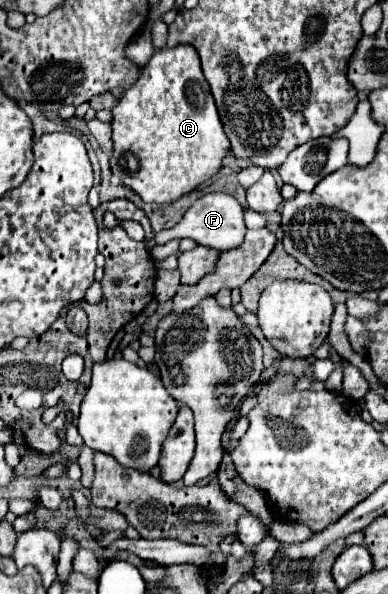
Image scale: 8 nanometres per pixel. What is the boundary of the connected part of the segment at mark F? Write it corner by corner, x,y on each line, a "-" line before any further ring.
207,193
203,197
199,197
183,215
183,219
167,231
161,231
155,235
155,243
167,243
169,239
183,239
183,237
191,237
195,239
199,245
205,247
213,247
217,251
229,251
235,249
237,245
241,245
243,237
245,237
245,221
243,221
243,207
237,203
235,197
225,195
225,193

